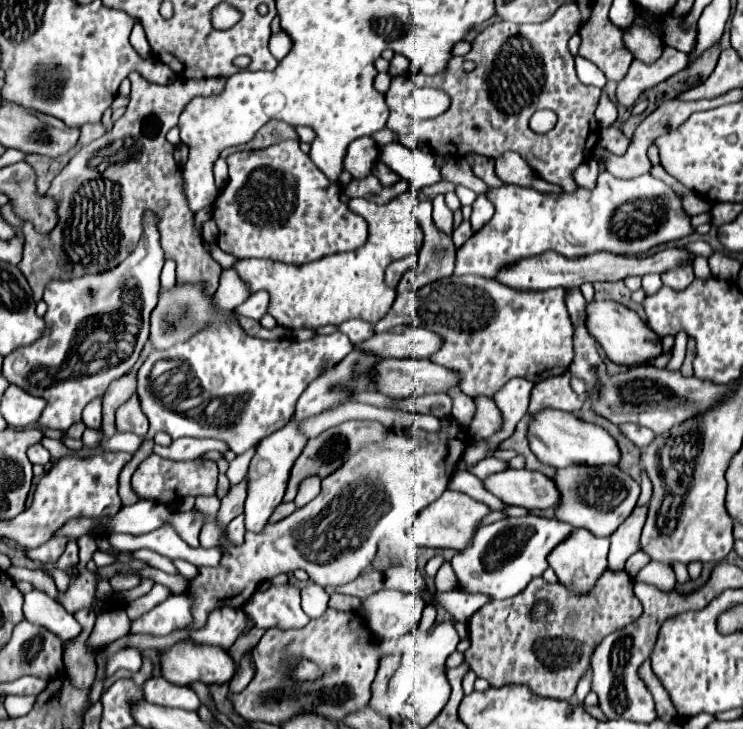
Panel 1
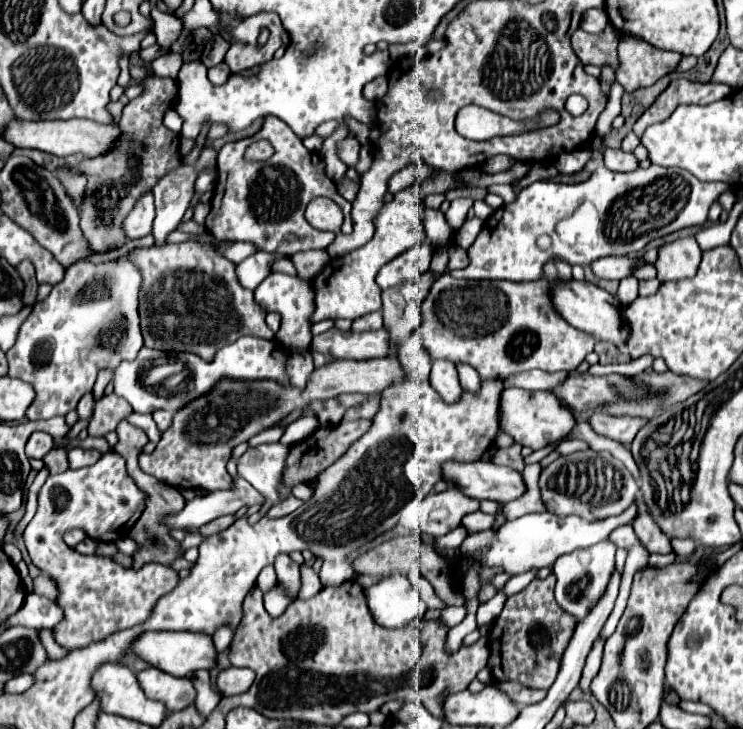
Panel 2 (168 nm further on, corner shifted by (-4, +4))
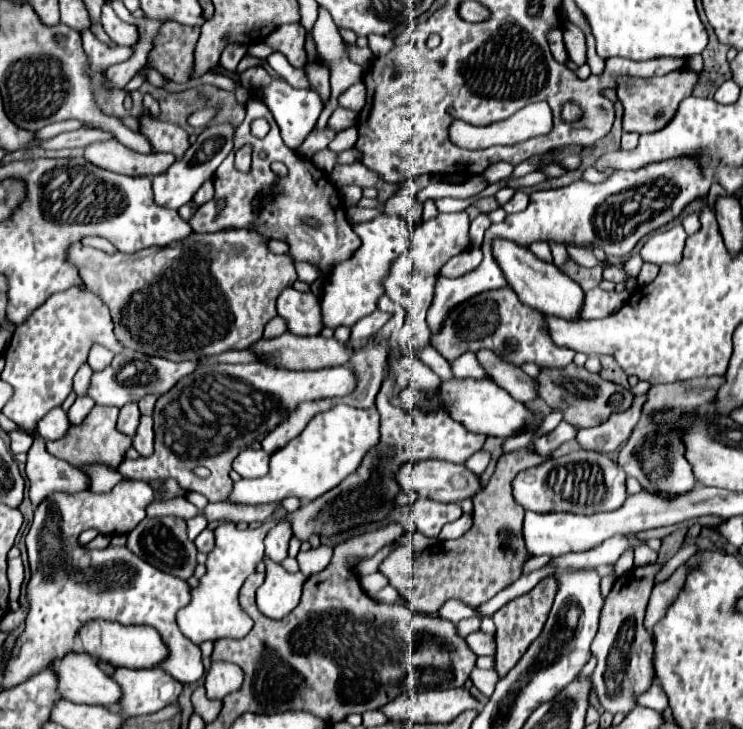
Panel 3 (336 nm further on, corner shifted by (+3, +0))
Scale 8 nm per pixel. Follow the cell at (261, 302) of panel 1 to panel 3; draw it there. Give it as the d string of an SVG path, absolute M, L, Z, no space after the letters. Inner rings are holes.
M293 287L279 295L277 313L287 321L293 335L319 335L325 327L321 323L319 299L313 293L301 293Z

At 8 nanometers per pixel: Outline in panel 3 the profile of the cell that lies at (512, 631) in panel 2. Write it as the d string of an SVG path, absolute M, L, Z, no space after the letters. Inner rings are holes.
M545 577L543 581L537 583L537 587L533 587L529 593L513 599L511 603L507 603L503 609L499 609L493 615L493 621L497 625L497 653L495 653L495 669L499 673L499 677L503 677L525 653L525 649L533 643L533 639L539 637L547 615L551 611L553 605L553 595L557 593L557 579L555 577Z

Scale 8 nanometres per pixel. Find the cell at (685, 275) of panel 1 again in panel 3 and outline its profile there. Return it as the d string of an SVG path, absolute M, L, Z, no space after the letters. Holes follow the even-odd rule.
M679 221L671 223L665 231L655 231L647 237L645 245L641 247L643 261L663 265L663 263L679 263L687 233Z

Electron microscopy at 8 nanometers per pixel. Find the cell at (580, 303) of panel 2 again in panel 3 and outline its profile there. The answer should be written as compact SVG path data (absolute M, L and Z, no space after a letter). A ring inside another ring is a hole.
M493 239L493 257L497 259L497 265L503 271L507 285L517 293L521 303L545 315L577 319L583 303L583 289L573 279L569 279L561 269L557 269L553 263L545 263L537 259L527 247L503 239Z

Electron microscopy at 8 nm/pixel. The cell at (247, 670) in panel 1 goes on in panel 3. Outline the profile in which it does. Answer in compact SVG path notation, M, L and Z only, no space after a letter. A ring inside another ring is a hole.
M213 661L205 675L205 689L209 699L223 699L227 693L237 691L243 683L243 671L225 661Z

